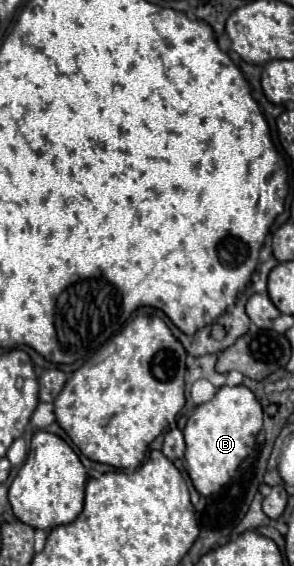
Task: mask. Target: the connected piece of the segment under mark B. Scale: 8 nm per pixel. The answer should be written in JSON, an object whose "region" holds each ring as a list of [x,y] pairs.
{"region":[[[221,386],[213,400],[199,404],[187,420],[185,460],[187,472],[199,494],[209,496],[219,492],[237,472],[239,464],[249,456],[255,446],[255,436],[263,424],[261,404],[247,386]]]}

